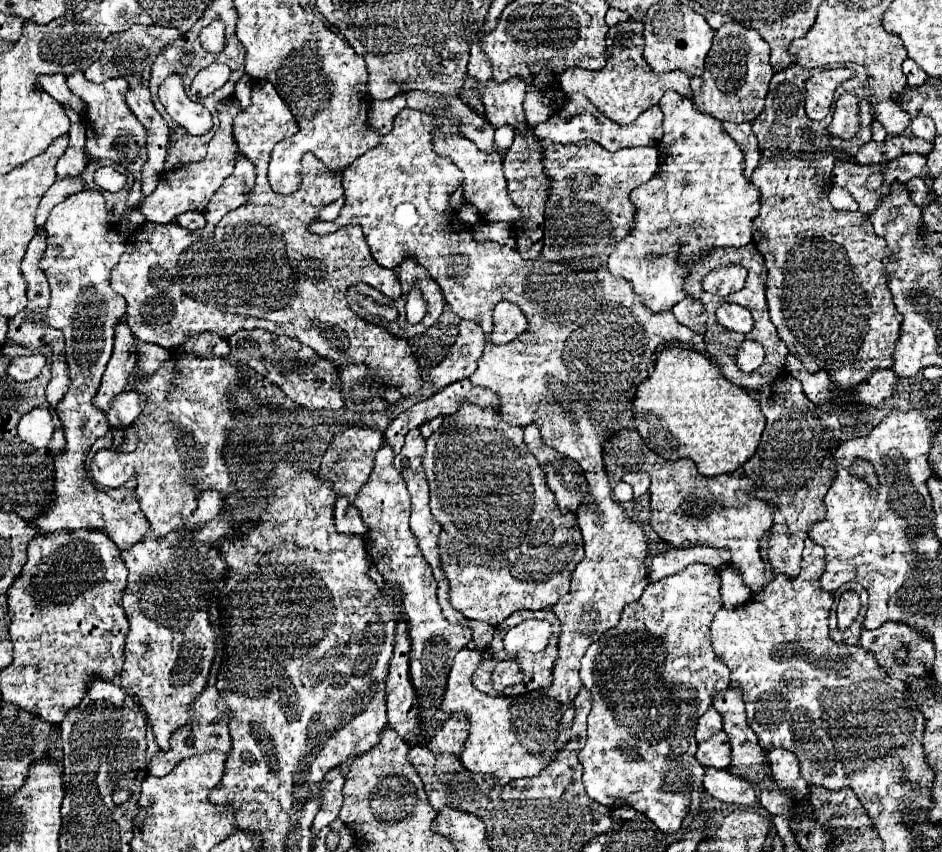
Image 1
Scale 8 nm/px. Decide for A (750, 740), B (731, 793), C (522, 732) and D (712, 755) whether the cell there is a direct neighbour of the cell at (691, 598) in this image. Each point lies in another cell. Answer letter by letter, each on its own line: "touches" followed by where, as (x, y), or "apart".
A: touches (719, 692)
B: touches (702, 783)
C: touches (603, 632)
D: touches (697, 758)

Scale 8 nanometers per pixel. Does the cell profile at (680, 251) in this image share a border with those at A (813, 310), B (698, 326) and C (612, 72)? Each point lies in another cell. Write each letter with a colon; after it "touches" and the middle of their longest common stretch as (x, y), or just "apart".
A: touches (759, 208)
B: touches (679, 302)
C: touches (676, 92)

